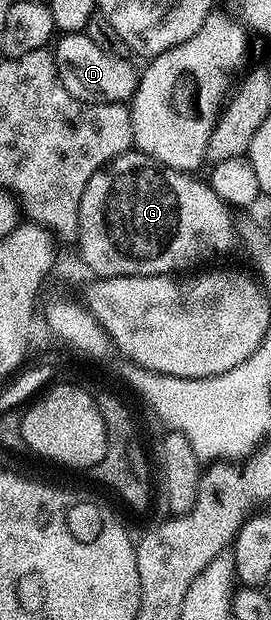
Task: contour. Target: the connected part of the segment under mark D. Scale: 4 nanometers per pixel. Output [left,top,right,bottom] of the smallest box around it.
[54,32,138,104]

